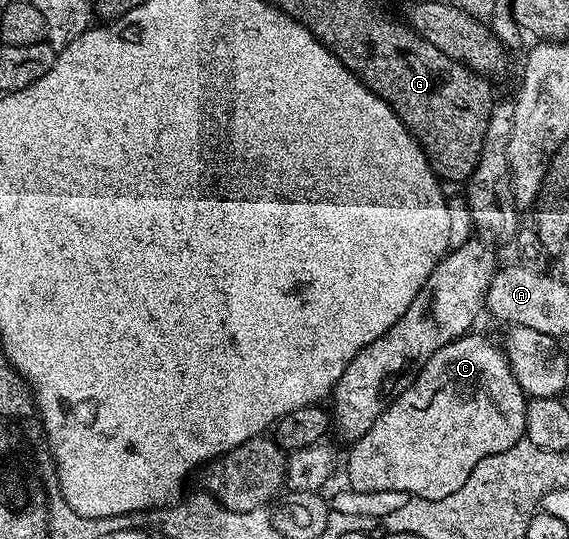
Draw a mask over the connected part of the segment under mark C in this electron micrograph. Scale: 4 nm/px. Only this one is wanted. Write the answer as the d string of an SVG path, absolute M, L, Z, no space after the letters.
M473 335L460 336L459 339L452 340L447 346L440 348L435 354L431 354L427 366L423 366L421 373L398 396L393 397L386 403L385 408L379 414L379 418L375 418L375 426L371 426L371 430L367 430L367 434L363 434L358 440L352 441L351 448L353 450L349 454L348 487L360 492L399 490L400 492L408 492L410 496L422 496L428 500L447 498L447 494L455 494L455 490L459 490L459 486L463 486L463 482L467 482L471 470L475 470L475 466L479 466L479 462L483 462L483 458L487 458L491 454L499 454L521 441L525 436L526 394L519 386L504 351L498 345L496 348L487 337Z

